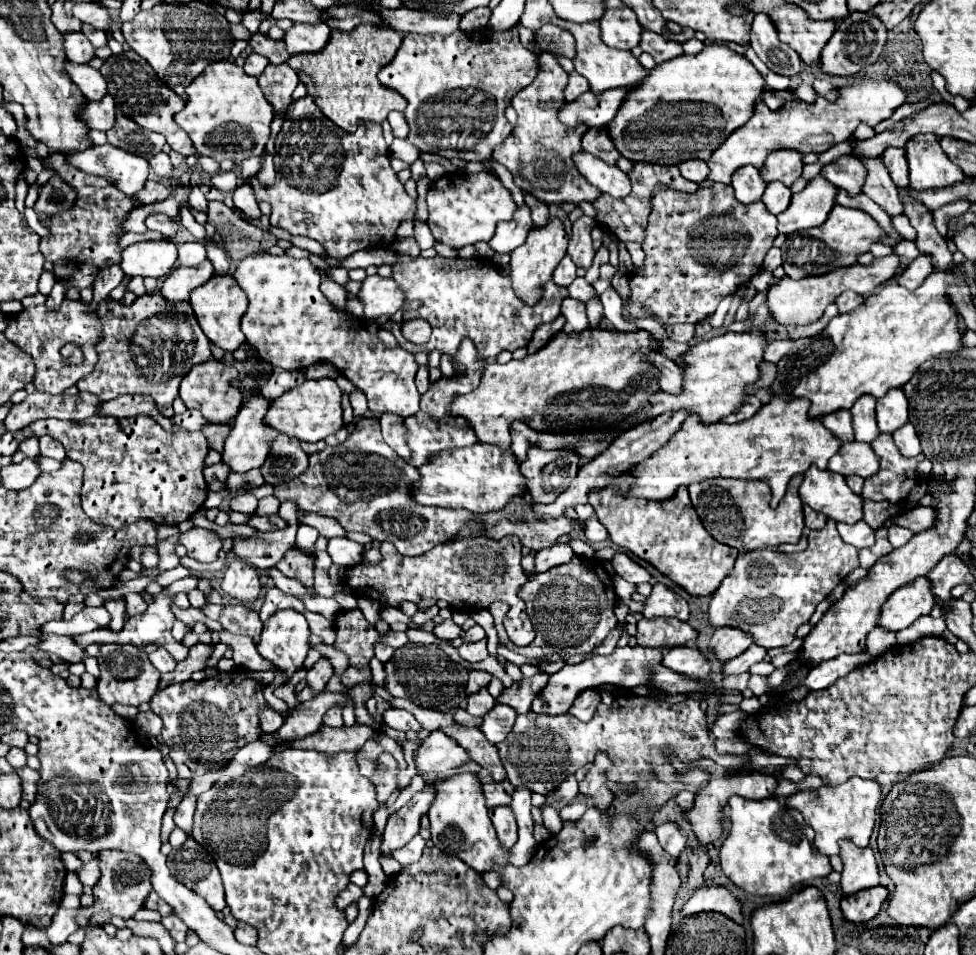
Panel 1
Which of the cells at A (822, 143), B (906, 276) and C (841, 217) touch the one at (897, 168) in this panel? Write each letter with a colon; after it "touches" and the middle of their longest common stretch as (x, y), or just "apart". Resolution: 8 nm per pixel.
A: apart
B: apart
C: apart

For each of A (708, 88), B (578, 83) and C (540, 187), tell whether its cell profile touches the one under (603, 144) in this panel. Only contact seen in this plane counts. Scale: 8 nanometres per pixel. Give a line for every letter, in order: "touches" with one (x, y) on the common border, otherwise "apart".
A: touches (612, 141)
B: apart
C: touches (581, 139)

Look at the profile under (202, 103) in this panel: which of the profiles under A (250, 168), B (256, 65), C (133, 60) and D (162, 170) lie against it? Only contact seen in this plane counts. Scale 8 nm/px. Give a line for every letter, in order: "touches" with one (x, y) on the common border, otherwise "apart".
A: touches (250, 157)
B: touches (247, 73)
C: touches (185, 130)
D: apart

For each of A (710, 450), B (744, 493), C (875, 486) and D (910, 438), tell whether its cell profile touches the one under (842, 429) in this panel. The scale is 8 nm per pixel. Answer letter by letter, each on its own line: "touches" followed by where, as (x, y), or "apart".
A: touches (830, 431)
B: apart
C: apart
D: apart

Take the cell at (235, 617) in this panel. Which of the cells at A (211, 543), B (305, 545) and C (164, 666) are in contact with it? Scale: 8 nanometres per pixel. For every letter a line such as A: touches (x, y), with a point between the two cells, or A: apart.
A: apart
B: apart
C: apart

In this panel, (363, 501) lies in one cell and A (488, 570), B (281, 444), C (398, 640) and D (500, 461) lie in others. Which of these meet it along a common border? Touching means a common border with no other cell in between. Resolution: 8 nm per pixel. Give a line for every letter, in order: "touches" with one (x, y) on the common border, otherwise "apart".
A: touches (412, 555)
B: touches (296, 476)
C: apart
D: touches (434, 505)

